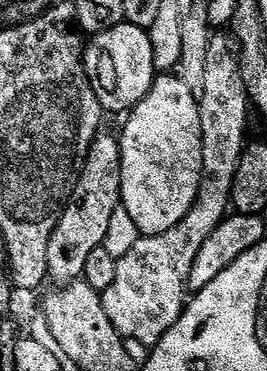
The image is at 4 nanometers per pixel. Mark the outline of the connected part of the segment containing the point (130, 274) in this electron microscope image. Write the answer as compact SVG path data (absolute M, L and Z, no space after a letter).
M225 33L210 34L205 68L199 80L203 182L200 191L197 192L197 202L189 210L187 217L183 217L183 221L179 221L179 225L175 225L175 229L167 229L167 233L141 237L126 256L118 259L115 281L111 281L109 288L101 295L103 309L107 313L111 325L115 325L115 329L121 334L121 338L126 341L134 339L135 342L142 343L145 349L156 347L166 333L175 326L177 318L185 310L191 265L195 265L195 257L199 253L203 241L207 241L209 234L221 224L222 219L226 218L225 206L227 208L230 206L235 173L241 160L241 154L245 152L247 146L245 126L249 123L249 111L251 115L249 94L245 92L243 85L238 48L228 34L226 34L227 36L221 34Z

